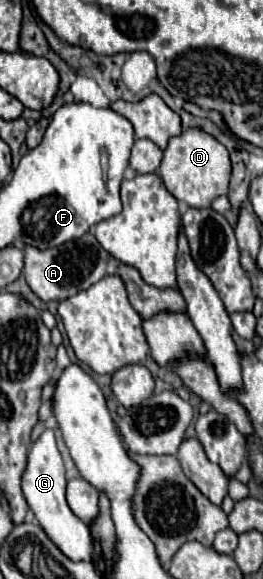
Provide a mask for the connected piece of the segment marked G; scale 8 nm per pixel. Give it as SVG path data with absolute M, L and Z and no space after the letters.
M47 429L39 435L39 439L31 445L29 455L27 455L27 467L21 477L21 489L27 499L29 509L35 513L39 525L47 533L47 537L71 559L71 561L91 561L93 555L93 539L89 527L73 515L73 511L67 507L65 499L65 467L61 453L57 449L55 433L53 429Z

